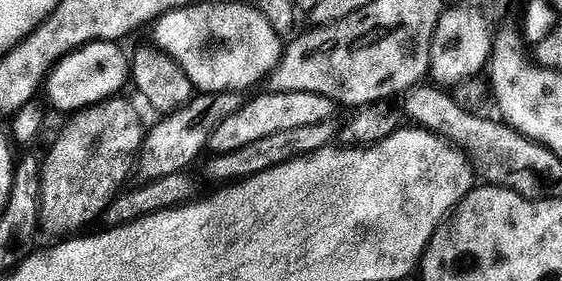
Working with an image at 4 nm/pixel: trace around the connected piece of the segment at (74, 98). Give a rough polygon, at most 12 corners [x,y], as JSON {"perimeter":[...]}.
{"perimeter":[[116,41],[89,42],[47,79],[52,109],[113,100],[131,78]]}

